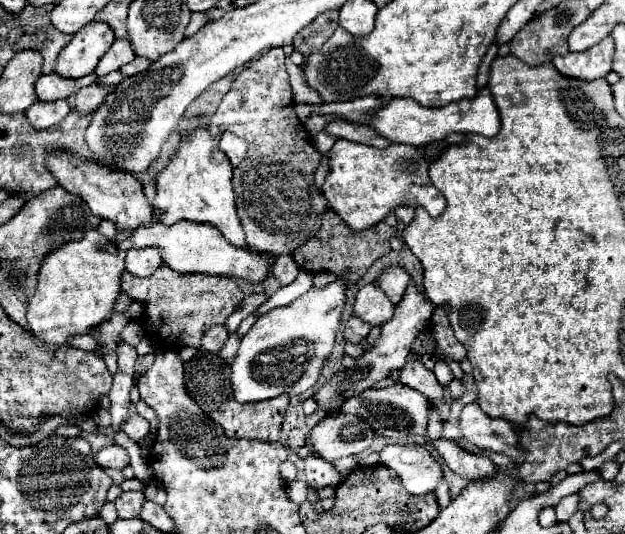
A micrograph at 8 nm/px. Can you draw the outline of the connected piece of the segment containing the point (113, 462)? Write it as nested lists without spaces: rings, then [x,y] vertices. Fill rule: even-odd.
[[[109,445],[103,447],[97,455],[95,455],[97,465],[101,467],[111,467],[111,469],[123,469],[129,465],[129,455],[121,445]]]

